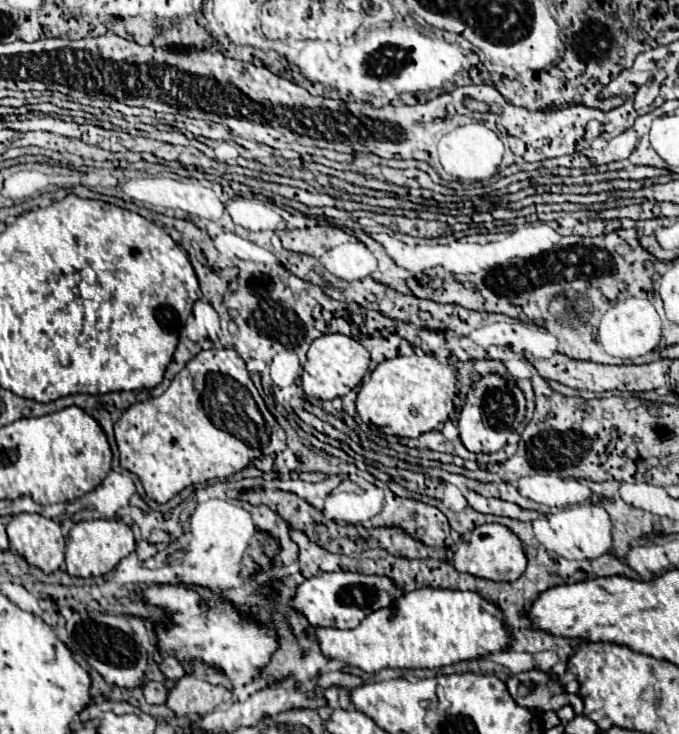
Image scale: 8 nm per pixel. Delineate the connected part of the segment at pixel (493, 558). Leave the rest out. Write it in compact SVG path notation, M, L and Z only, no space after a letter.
M486 523L472 531L470 539L460 543L454 553L454 567L462 573L470 573L494 581L516 581L526 571L526 553L520 539L500 523Z

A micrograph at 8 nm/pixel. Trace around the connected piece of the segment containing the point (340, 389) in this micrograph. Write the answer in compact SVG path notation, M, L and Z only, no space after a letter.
M326 333L318 337L308 349L308 361L303 365L302 388L306 395L318 399L334 399L344 397L350 389L354 389L368 371L370 353L352 337L340 333Z

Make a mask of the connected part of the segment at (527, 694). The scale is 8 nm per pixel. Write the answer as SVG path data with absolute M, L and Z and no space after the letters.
M542 669L512 675L506 679L506 687L518 705L534 713L558 711L570 705L576 711L576 715L580 715L584 709L582 697L578 693L568 693L554 673Z

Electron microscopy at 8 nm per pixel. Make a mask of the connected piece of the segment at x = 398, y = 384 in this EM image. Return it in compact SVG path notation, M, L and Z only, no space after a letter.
M410 355L382 361L362 383L356 399L358 415L364 423L398 437L418 437L436 429L450 417L456 397L456 375L432 355Z

